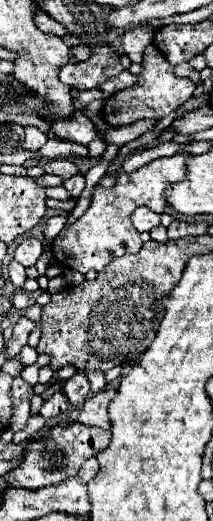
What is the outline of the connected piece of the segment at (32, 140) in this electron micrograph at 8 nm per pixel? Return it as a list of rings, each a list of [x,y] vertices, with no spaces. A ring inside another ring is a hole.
[[[26,126],[24,130],[26,130],[26,138],[24,138],[22,148],[30,150],[30,152],[38,152],[38,150],[46,144],[48,136],[46,136],[46,134],[42,134],[42,132],[40,132],[38,128],[34,128],[34,126]]]

